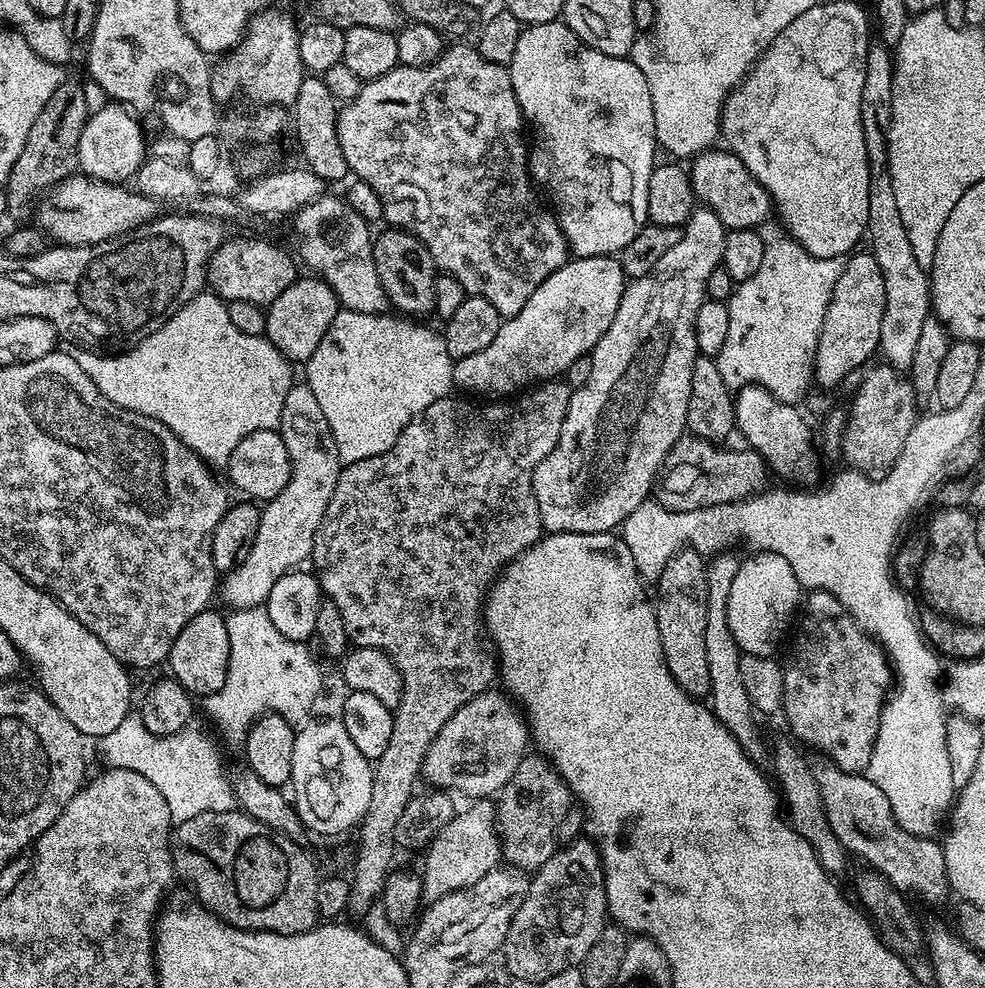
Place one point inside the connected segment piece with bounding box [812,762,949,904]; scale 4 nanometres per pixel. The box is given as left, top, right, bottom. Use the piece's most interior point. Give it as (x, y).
(859, 814)

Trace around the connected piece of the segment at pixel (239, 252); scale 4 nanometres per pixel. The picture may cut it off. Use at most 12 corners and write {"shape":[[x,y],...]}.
{"shape":[[228,238],[208,259],[225,302],[267,306],[297,261],[268,240]]}

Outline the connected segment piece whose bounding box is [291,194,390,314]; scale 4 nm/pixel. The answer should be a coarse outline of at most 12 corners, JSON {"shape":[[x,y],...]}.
{"shape":[[325,194],[295,213],[299,259],[341,309],[389,311],[369,221]]}

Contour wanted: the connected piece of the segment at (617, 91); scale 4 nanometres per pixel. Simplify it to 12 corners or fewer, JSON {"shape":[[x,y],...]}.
{"shape":[[529,24],[528,171],[573,257],[649,223],[658,152],[631,59]]}

